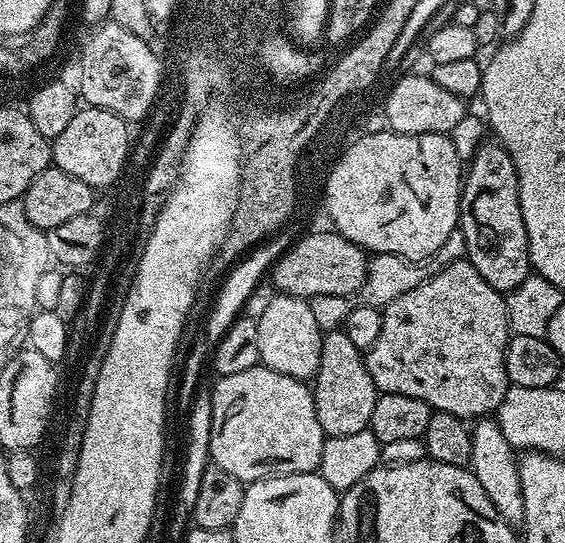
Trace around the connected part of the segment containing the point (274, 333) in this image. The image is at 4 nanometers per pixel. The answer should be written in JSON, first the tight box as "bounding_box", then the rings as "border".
{"bounding_box":[257,293,324,380],"border":[[[276,293],[267,302],[267,307],[257,314],[257,348],[259,361],[270,370],[293,376],[300,380],[314,379],[321,360],[324,331],[313,320],[310,301]]]}

